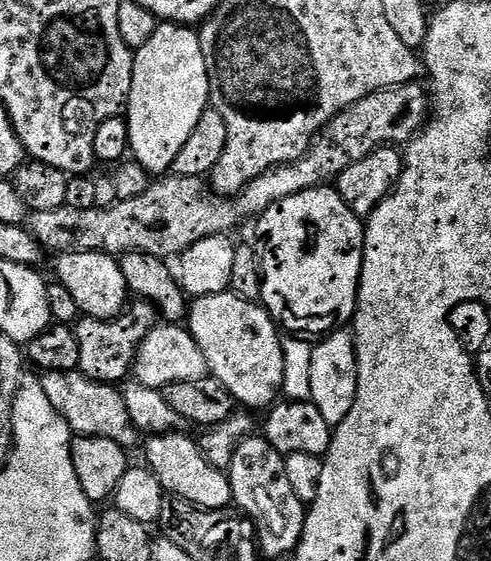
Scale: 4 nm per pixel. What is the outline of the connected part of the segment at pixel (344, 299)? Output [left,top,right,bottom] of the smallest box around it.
[255,186,364,338]

